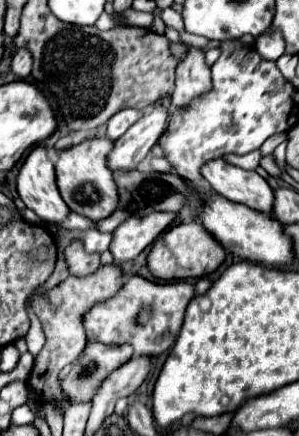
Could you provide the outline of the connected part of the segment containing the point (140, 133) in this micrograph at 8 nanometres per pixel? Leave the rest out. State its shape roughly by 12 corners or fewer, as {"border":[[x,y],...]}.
{"border":[[156,104],[106,158],[112,172],[136,170],[166,130]]}

